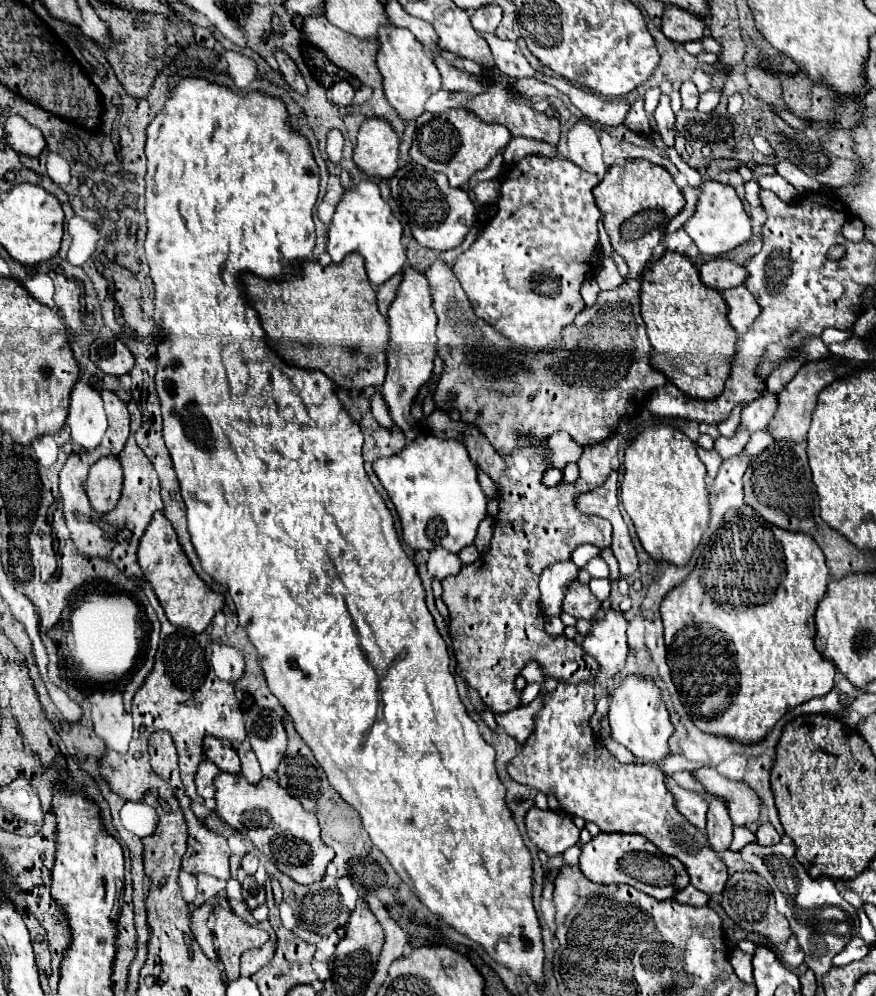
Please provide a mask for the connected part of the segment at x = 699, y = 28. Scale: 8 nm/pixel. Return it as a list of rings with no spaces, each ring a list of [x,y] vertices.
[[[670,5],[664,11],[662,31],[674,43],[700,41],[706,35],[706,29],[708,29],[706,19],[700,19],[700,17],[688,13],[686,9]]]

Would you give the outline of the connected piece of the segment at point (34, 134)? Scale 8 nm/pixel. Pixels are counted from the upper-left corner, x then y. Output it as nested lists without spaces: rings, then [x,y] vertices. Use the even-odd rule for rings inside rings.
[[[10,117],[4,125],[4,131],[6,131],[8,145],[12,145],[22,155],[38,157],[46,147],[46,139],[44,139],[42,131],[32,127],[22,117]]]

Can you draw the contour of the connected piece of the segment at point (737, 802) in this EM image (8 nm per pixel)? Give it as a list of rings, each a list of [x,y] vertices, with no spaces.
[[[702,767],[694,771],[694,775],[706,787],[708,795],[718,795],[728,801],[734,825],[748,825],[760,817],[760,797],[744,781],[732,781],[720,775],[714,767]]]

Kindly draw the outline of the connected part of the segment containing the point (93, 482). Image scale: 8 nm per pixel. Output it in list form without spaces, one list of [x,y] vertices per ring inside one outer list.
[[[116,455],[100,457],[88,475],[86,493],[98,513],[108,513],[116,507],[122,491],[122,465]]]

